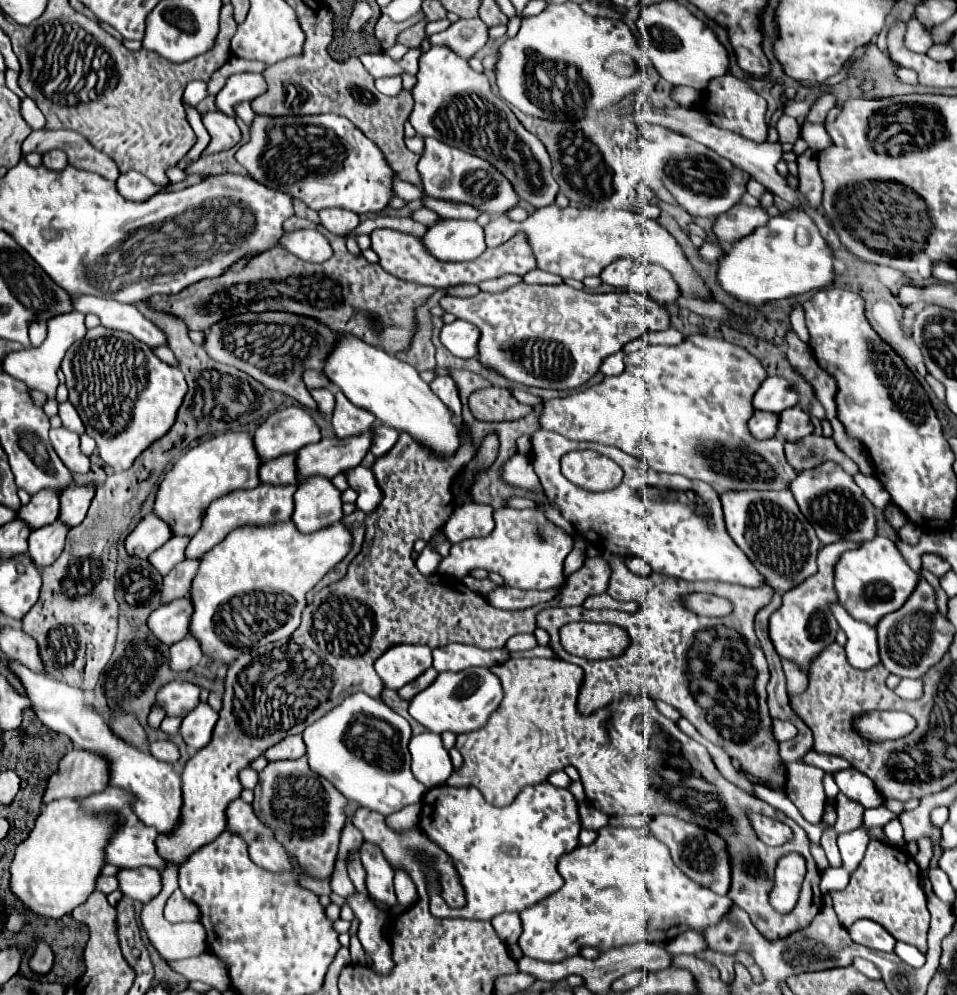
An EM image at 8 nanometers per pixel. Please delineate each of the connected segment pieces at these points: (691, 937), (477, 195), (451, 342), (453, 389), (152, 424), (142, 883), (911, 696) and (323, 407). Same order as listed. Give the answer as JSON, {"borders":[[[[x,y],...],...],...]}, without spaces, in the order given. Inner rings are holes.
{"borders":[[[[683,932],[681,936],[677,936],[675,940],[669,942],[667,950],[677,956],[677,954],[701,954],[705,950],[709,950],[709,944],[705,940],[705,936],[697,934],[697,932]]],[[[425,138],[425,152],[419,160],[417,170],[421,174],[423,190],[431,198],[465,202],[487,214],[505,214],[511,208],[515,208],[519,202],[519,196],[515,194],[511,182],[493,164],[489,164],[479,156],[471,156],[459,148],[447,146],[435,138]],[[477,170],[483,170],[483,172],[477,172]]],[[[455,320],[453,324],[443,326],[441,342],[443,346],[457,358],[475,358],[477,356],[477,342],[479,342],[479,328],[465,320]]],[[[437,376],[431,382],[431,390],[441,398],[441,402],[449,408],[453,418],[461,418],[461,400],[459,400],[459,390],[457,384],[453,382],[451,376]]],[[[97,326],[87,330],[87,334],[77,340],[65,354],[61,362],[61,370],[67,378],[69,400],[75,404],[79,416],[83,416],[83,424],[87,434],[97,442],[99,456],[113,466],[115,470],[127,470],[135,462],[135,458],[159,436],[167,434],[175,420],[175,412],[183,402],[187,392],[187,382],[183,380],[183,372],[179,368],[159,362],[159,358],[127,332],[111,332],[109,328]]],[[[131,868],[117,874],[119,890],[137,902],[149,902],[161,892],[161,874],[153,868]]],[[[903,678],[899,682],[899,685],[895,688],[895,692],[899,694],[899,698],[905,698],[905,700],[915,700],[923,694],[923,688],[921,688],[921,679]]],[[[317,388],[317,390],[311,390],[311,396],[315,398],[315,402],[319,404],[319,412],[323,416],[329,416],[335,408],[335,398],[333,398],[333,392],[327,390],[327,388]]]]}

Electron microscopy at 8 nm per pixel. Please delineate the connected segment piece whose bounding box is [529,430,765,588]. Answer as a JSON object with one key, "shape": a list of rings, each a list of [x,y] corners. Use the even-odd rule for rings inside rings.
{"shape":[[[537,430],[531,436],[531,444],[533,456],[529,460],[547,498],[559,506],[563,518],[575,526],[585,542],[593,546],[595,540],[599,552],[641,556],[649,562],[653,572],[681,580],[719,580],[751,588],[765,586],[763,580],[759,580],[755,566],[751,566],[751,560],[747,560],[731,536],[727,536],[719,494],[709,484],[679,474],[661,474],[619,448],[595,442],[573,442],[547,430]],[[589,448],[613,458],[623,468],[623,482],[615,490],[589,492],[571,484],[561,474],[559,460],[563,454]]]}

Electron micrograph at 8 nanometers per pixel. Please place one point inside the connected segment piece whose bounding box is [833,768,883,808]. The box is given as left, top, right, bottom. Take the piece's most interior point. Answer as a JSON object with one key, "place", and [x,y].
{"place":[854,785]}

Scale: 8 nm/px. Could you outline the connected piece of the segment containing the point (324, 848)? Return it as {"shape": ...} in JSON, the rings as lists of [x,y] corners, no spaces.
{"shape":[[[307,756],[297,760],[269,762],[259,774],[259,784],[255,788],[253,808],[261,822],[269,824],[275,838],[291,852],[297,864],[303,864],[311,876],[329,876],[335,866],[339,836],[347,822],[347,800],[337,788],[311,772]]]}

